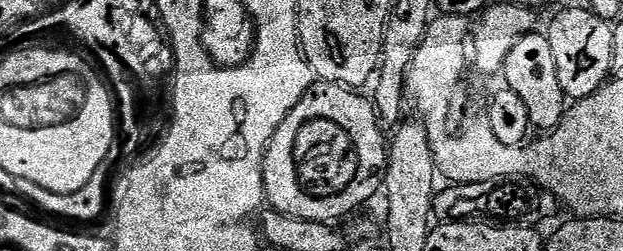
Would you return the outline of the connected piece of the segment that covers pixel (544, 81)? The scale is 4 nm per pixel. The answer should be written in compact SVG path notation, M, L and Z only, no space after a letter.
M534 32L523 36L511 48L505 61L503 71L504 85L523 100L527 108L530 127L541 129L541 132L554 130L567 113L567 99L559 84L559 72L555 68L555 52L551 52L551 44L544 33Z

